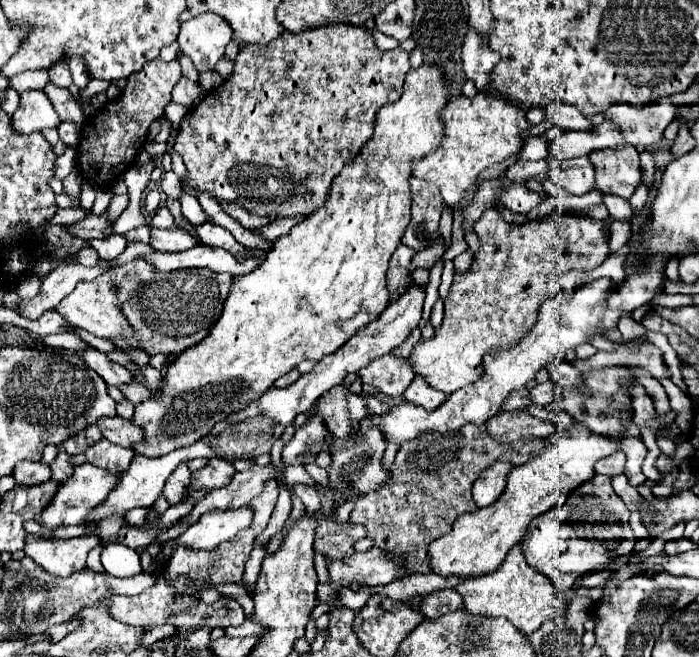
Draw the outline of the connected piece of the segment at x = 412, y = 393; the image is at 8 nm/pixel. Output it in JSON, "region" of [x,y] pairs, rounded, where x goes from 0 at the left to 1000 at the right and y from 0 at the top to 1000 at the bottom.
{"region":[[[594,575],[585,584],[585,591],[577,597],[577,603],[582,606],[582,612],[599,615],[608,624],[622,624],[622,621],[628,621],[639,609],[639,603],[634,597],[611,588],[611,581],[605,581],[602,575]]]}

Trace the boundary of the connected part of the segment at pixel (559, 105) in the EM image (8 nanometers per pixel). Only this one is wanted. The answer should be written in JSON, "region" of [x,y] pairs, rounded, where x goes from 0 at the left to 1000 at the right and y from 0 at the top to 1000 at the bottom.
{"region":[[[803,152],[788,155],[777,167],[780,167],[780,180],[791,186],[788,192],[803,198],[803,201],[840,198],[843,195],[843,183],[834,174],[828,174],[828,167],[823,161],[814,161],[814,158],[803,155]]]}

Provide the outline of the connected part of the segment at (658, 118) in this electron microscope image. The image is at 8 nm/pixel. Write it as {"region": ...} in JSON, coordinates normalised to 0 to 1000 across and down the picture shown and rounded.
{"region":[[[931,158],[923,164],[874,161],[866,170],[866,183],[877,186],[894,210],[897,222],[928,225],[948,210],[957,186],[963,186],[969,161]]]}

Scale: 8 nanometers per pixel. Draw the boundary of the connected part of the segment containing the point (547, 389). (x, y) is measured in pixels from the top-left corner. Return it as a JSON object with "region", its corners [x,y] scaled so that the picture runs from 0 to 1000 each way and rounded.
{"region":[[[785,578],[785,581],[777,581],[777,584],[768,584],[765,591],[757,594],[757,609],[763,615],[771,615],[771,618],[783,618],[794,609],[794,581]]]}

